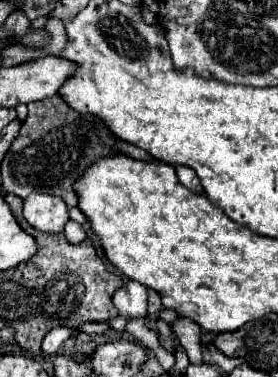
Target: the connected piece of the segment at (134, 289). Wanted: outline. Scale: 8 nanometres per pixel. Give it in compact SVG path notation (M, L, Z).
M129 281L115 291L113 305L119 309L119 317L109 321L109 329L121 333L125 329L127 319L147 315L147 287L137 281Z

